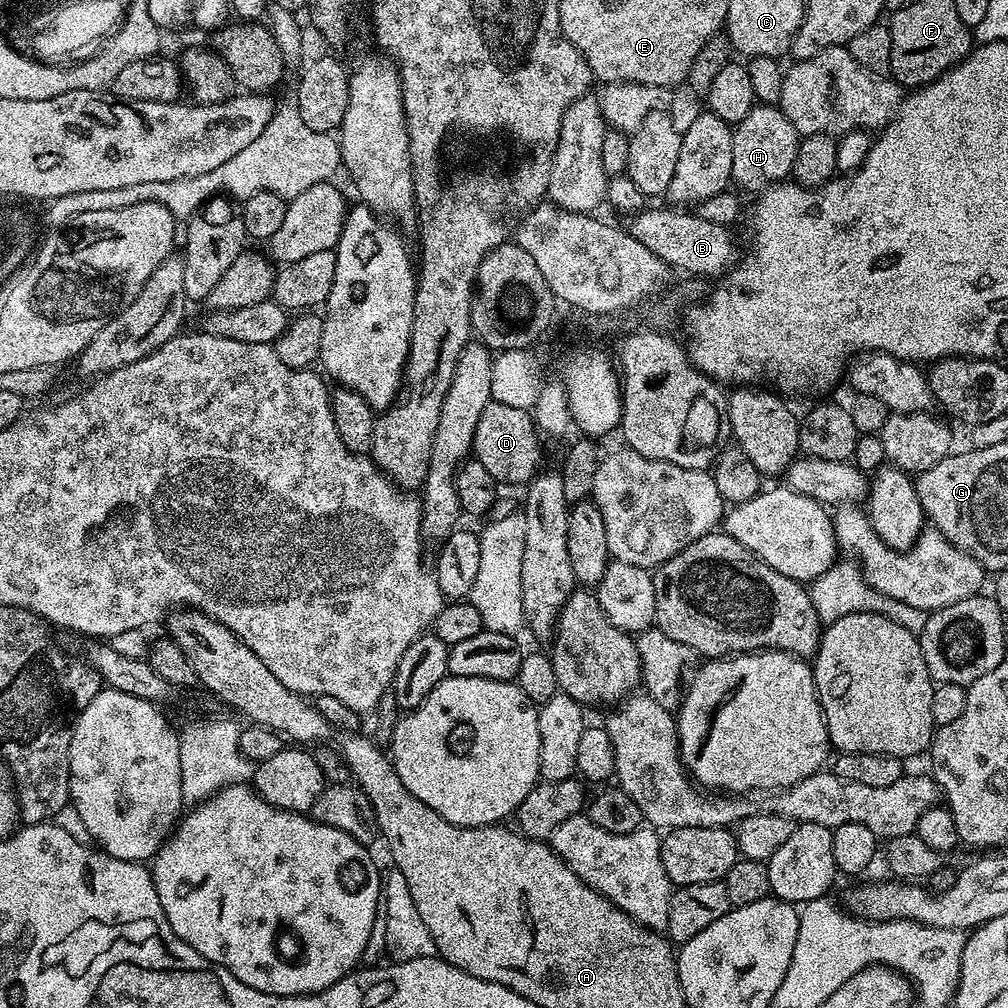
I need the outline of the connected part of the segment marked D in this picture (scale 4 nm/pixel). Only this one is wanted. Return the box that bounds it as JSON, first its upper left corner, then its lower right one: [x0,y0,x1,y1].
[471,399,542,486]

